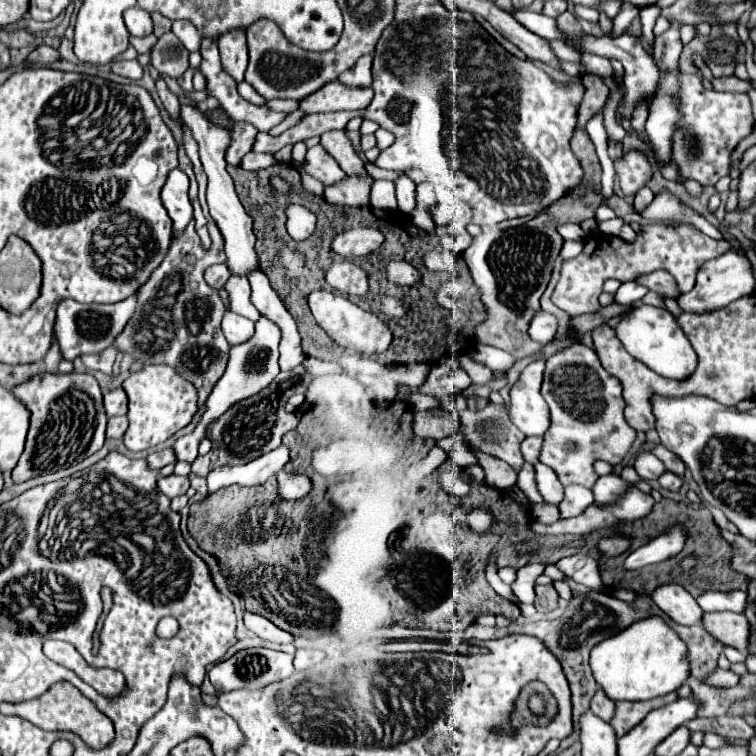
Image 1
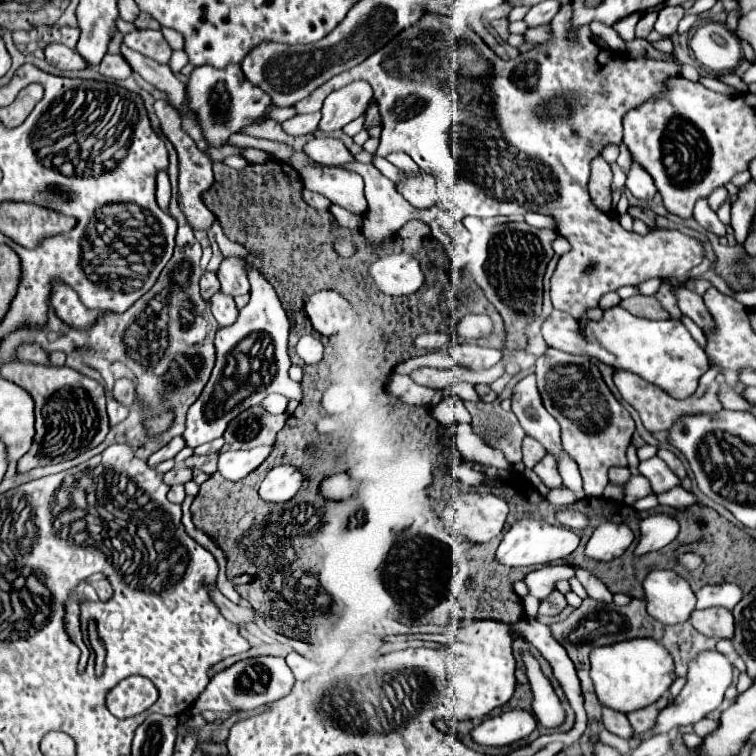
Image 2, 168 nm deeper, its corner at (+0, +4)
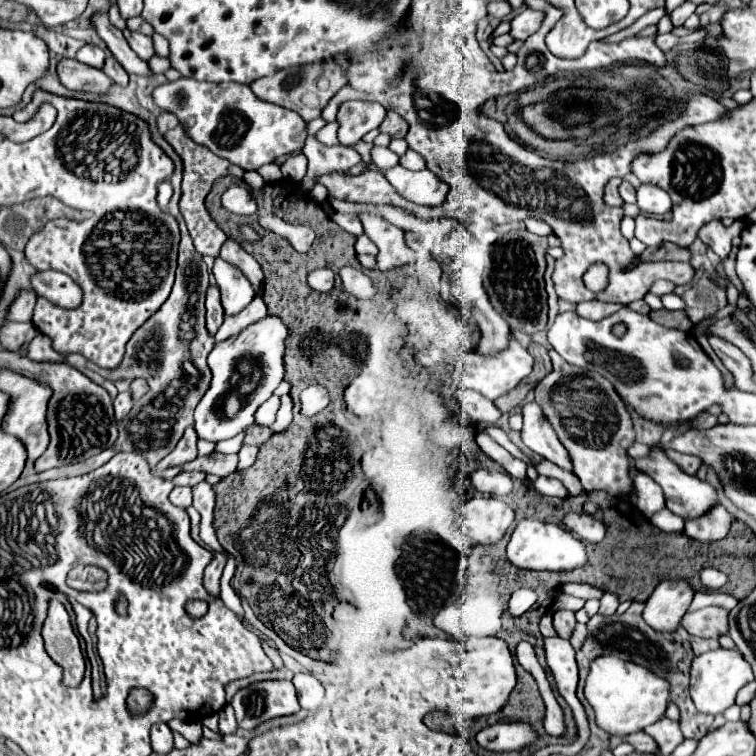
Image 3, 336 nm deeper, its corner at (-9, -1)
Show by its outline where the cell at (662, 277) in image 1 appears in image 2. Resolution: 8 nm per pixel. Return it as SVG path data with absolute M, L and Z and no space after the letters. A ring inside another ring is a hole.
M680 286L676 288L676 298L678 298L678 306L682 310L682 314L686 314L688 318L692 318L692 322L704 332L704 334L710 334L712 332L712 316L710 312L706 310L704 302L702 302L702 296Z

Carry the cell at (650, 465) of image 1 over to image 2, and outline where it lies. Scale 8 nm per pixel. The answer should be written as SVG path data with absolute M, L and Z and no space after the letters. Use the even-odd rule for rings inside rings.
M658 456L640 462L640 472L650 480L654 494L664 494L680 484L680 478Z

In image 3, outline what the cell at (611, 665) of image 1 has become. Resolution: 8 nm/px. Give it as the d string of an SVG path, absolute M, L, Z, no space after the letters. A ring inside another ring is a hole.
M605 655L591 663L585 683L585 697L595 709L597 725L609 735L623 737L643 731L647 725L659 721L665 715L669 703L669 681L647 667Z

